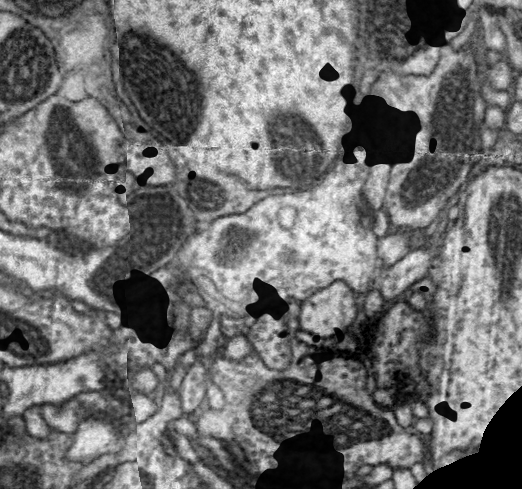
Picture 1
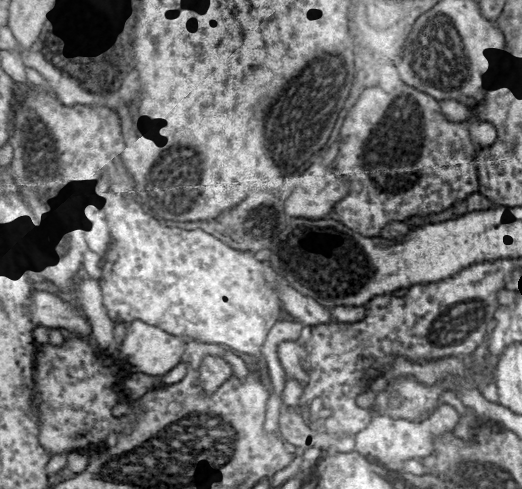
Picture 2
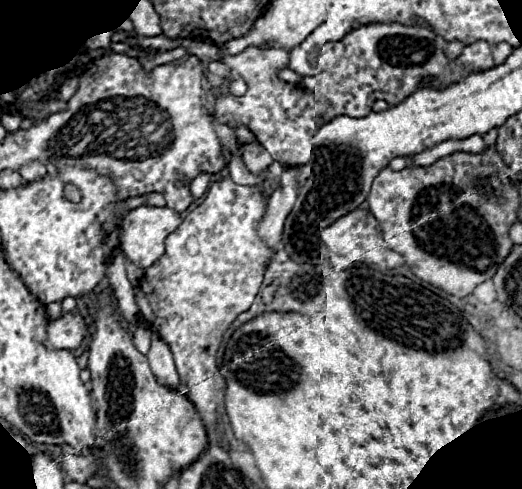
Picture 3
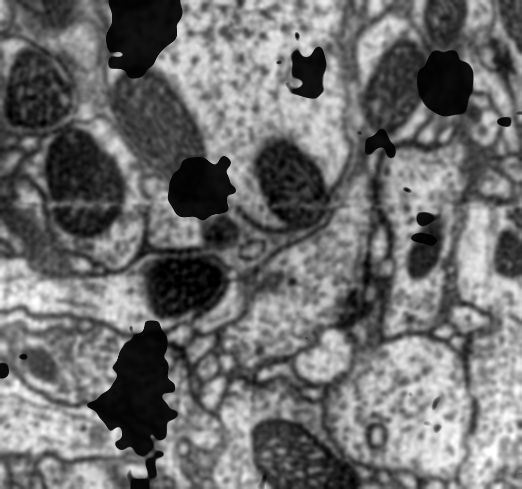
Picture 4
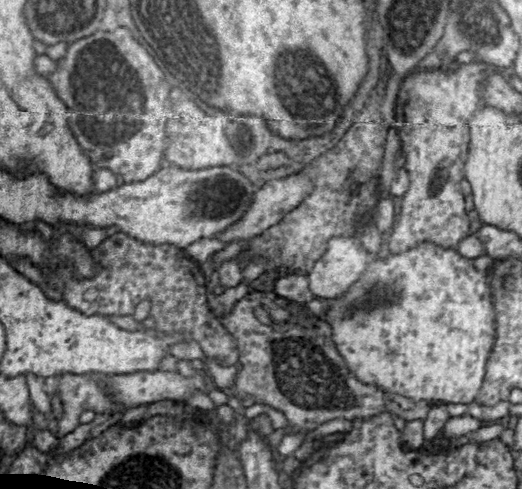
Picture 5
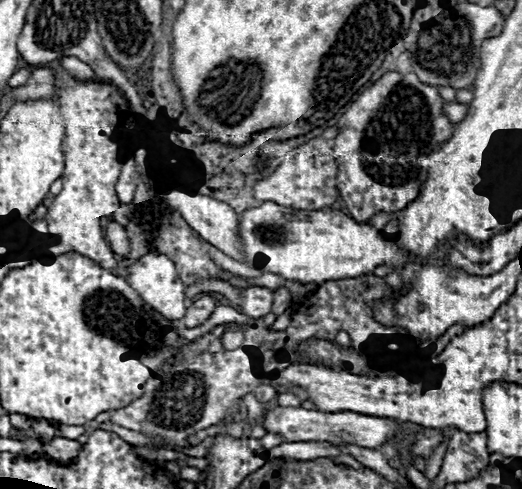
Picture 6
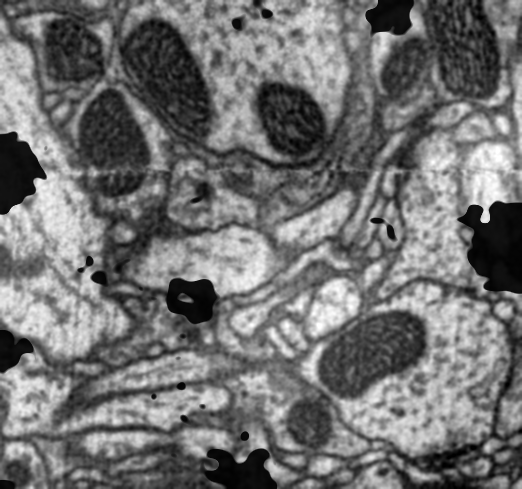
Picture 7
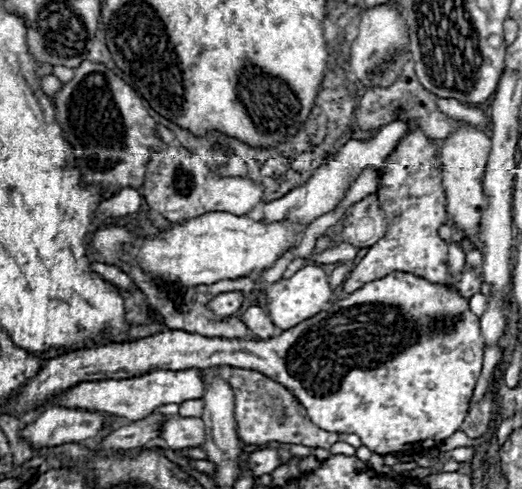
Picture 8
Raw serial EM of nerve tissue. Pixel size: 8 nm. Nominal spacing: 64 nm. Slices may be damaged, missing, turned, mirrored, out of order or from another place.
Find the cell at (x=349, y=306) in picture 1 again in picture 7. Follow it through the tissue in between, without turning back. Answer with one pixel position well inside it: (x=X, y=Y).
(x=338, y=301)

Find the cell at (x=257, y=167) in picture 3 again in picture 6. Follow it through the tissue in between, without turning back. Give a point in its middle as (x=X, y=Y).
(x=256, y=302)

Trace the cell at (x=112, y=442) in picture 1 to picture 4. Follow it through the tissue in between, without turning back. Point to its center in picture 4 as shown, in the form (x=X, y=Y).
(x=94, y=481)

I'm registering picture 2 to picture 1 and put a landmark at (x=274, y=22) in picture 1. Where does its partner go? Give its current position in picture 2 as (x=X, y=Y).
(x=211, y=41)

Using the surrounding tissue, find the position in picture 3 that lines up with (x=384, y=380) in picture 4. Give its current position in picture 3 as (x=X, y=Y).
(x=91, y=244)

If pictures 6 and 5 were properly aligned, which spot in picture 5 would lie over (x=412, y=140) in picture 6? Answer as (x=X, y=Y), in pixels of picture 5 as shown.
(x=96, y=95)

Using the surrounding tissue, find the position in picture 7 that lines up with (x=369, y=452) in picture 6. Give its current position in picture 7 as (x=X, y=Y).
(x=117, y=465)

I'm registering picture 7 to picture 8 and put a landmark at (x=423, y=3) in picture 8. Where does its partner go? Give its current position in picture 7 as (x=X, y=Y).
(x=438, y=8)

